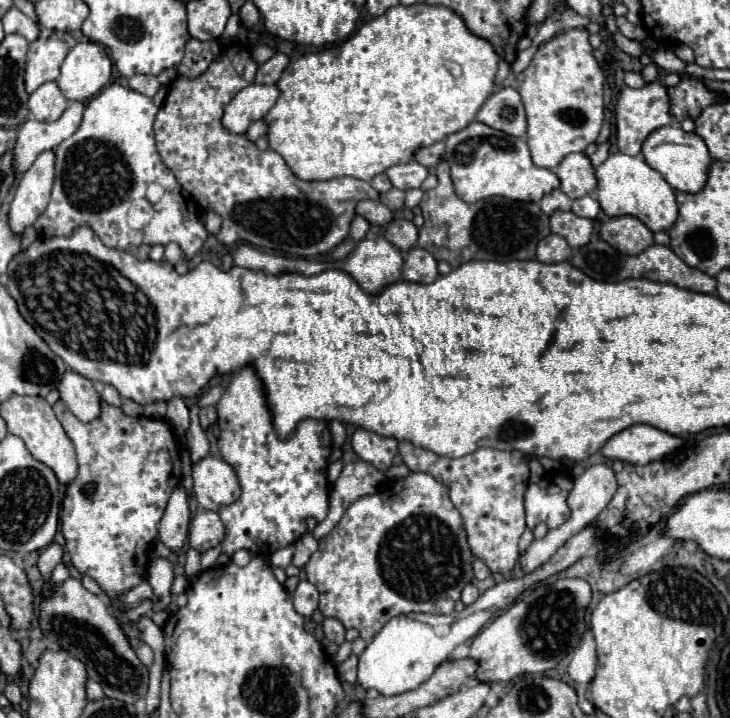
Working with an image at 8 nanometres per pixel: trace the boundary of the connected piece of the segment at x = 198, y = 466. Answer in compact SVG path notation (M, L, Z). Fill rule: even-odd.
M207 454L193 464L193 494L201 508L219 510L239 498L241 486L225 460Z

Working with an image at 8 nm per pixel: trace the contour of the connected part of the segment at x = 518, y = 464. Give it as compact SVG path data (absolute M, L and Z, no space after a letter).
M399 442L399 454L413 472L427 472L449 488L451 502L461 512L463 526L467 532L467 542L469 542L469 548L475 554L475 558L483 560L491 572L509 574L519 560L519 538L525 532L523 494L527 490L527 480L529 480L529 456L523 452L517 452L517 450L503 452L503 450L495 450L495 448L479 448L463 458L445 458L445 456L437 456L435 452L431 452L427 448L413 446L411 442Z

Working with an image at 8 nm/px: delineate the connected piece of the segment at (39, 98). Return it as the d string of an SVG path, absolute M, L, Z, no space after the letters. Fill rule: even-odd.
M47 82L47 84L39 86L29 96L29 110L31 110L33 118L45 120L45 122L57 120L63 114L63 110L67 110L69 104L71 102L67 98L63 98L63 92L59 90L59 86L55 82Z

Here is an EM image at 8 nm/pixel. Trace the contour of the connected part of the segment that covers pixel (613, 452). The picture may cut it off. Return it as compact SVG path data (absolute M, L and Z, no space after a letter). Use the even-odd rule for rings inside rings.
M635 424L611 438L603 446L601 454L609 460L621 460L629 464L645 466L647 462L659 460L685 444L683 438L671 436L659 428L647 424Z

